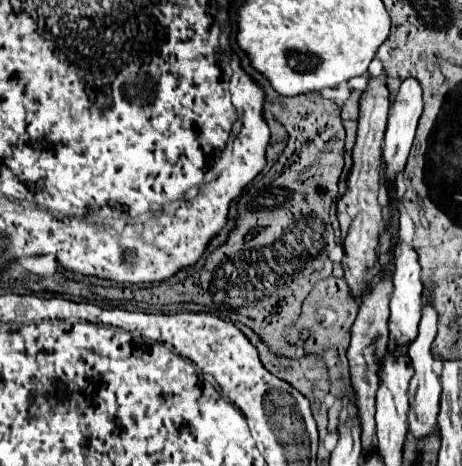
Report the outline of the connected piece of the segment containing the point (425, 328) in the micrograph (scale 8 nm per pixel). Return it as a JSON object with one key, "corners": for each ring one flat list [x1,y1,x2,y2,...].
{"corners":[[428,295,426,297,428,301,424,303,422,307,422,319,420,319,420,325,418,325,418,335,416,339,408,345,408,355,412,359,412,365,414,365,414,377,410,381,410,415,408,415,408,421,410,421,410,433,414,437,424,437,424,435,430,435,430,433,436,433,438,427,436,427,436,417,438,417,438,401,440,401,440,393,442,393,442,385,440,385,440,377,436,373,436,359,432,357,432,343,436,339,436,325,438,325,438,315,436,315,436,309,432,307,432,297]]}

